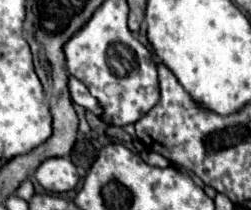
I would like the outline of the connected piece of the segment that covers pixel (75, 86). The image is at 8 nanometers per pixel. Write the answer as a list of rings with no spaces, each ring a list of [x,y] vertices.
[[[69,78],[69,90],[71,90],[71,100],[75,102],[75,104],[79,104],[79,106],[83,106],[85,110],[89,110],[89,112],[93,112],[97,118],[103,118],[103,108],[99,108],[99,100],[95,100],[89,92],[87,92],[87,88],[85,88],[85,84],[83,82],[79,82],[77,78]]]

